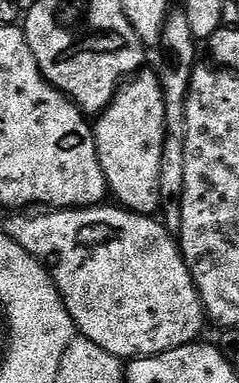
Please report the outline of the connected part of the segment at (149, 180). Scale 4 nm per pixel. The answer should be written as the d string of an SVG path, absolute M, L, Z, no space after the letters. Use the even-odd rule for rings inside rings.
M143 70L130 77L114 101L102 111L93 125L98 147L100 170L104 170L106 186L121 207L141 216L154 216L161 209L160 158L164 158L166 119L164 90L157 71Z

